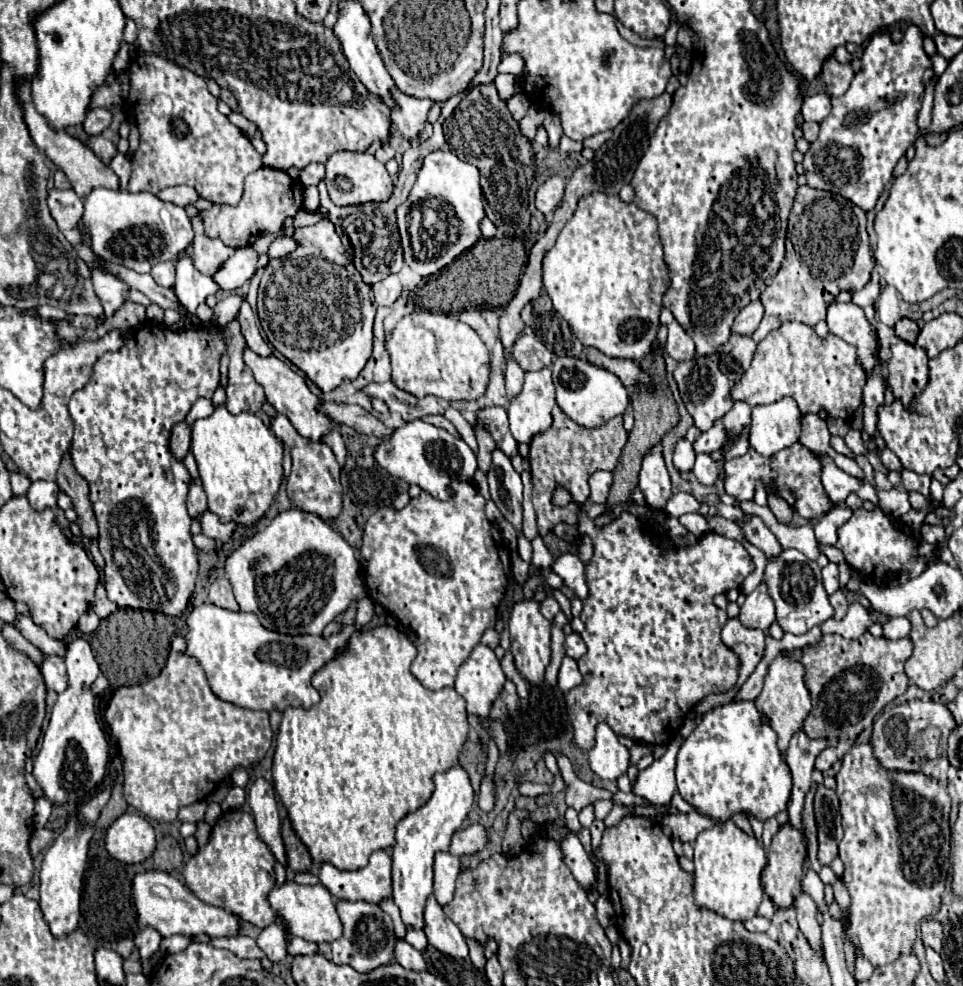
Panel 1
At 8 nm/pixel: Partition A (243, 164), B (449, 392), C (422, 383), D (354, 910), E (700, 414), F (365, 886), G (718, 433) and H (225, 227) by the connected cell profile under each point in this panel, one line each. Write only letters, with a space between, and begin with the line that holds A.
A
B C
D
E
F
G
H

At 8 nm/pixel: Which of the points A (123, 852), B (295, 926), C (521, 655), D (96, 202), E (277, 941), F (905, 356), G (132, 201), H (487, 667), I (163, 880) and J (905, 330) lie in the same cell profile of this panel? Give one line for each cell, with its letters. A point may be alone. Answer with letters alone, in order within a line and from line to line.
A
B
C
D G
E
F
H
I
J

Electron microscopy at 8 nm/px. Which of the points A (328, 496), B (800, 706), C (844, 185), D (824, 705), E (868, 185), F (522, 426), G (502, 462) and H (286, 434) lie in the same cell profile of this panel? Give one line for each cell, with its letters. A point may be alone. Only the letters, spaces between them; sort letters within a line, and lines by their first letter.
A H
B
C E
D
F
G

